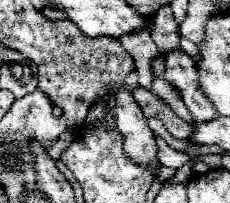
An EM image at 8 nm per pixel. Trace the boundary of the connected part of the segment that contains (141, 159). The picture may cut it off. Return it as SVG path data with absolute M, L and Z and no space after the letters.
M122 87L112 93L116 97L116 123L118 131L124 135L124 153L134 163L144 163L154 175L158 175L158 147L156 137L150 131L142 109L136 105L132 93Z

